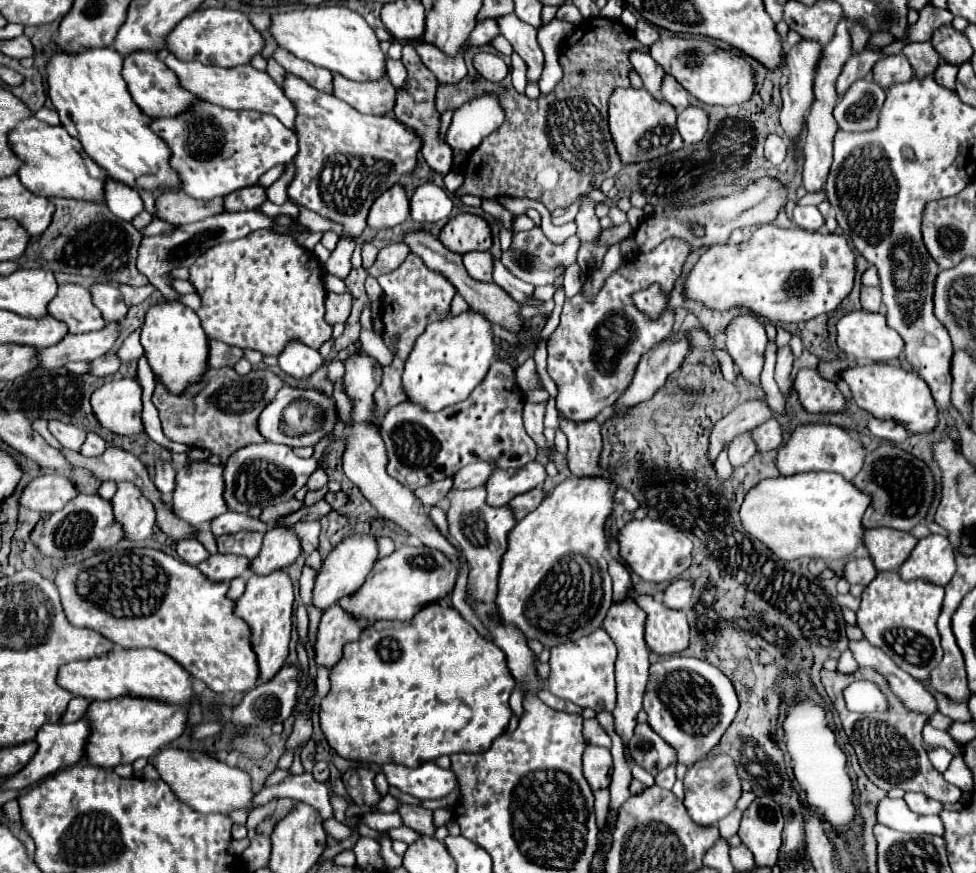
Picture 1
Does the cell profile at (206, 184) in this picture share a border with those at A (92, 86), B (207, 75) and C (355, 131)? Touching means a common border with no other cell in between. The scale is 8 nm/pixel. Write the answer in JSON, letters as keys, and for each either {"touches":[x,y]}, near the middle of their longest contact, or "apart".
{"A":{"touches":[168,149]},"B":{"touches":[245,109]},"C":{"touches":[297,142]}}

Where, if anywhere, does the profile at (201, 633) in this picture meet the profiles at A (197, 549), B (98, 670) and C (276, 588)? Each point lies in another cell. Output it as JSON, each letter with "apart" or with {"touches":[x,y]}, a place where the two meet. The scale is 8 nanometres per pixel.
{"A":{"touches":[184,560]},"B":{"touches":[161,652]},"C":{"touches":[249,639]}}

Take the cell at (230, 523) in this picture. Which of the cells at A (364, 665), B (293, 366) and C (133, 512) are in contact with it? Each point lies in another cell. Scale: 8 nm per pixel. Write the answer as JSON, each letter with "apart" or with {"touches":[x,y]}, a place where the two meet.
{"A":"apart","B":"apart","C":"apart"}

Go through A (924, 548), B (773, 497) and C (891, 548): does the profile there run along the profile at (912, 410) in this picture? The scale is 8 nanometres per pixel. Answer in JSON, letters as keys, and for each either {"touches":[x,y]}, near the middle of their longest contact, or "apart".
{"A":"apart","B":"apart","C":"apart"}

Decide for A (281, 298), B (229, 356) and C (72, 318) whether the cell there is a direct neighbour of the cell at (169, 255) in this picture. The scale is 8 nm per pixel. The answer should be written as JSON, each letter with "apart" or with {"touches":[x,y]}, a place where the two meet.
{"A":{"touches":[227,241]},"B":"apart","C":"apart"}

